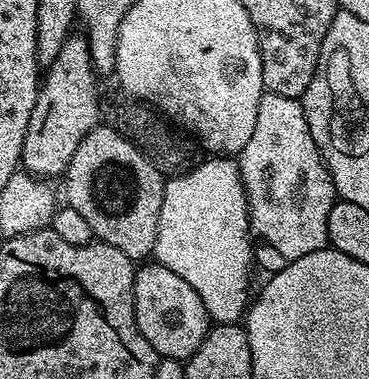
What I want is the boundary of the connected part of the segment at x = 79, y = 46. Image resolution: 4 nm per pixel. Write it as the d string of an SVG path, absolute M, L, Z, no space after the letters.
M68 36L65 44L61 44L61 52L57 52L57 60L46 66L35 107L29 116L29 128L25 132L22 169L44 180L51 180L54 174L62 175L66 171L67 165L73 160L73 152L77 152L77 144L81 144L87 133L101 122L101 93L95 87L95 66L91 63L91 53L87 50L86 41L82 37L75 37Z

